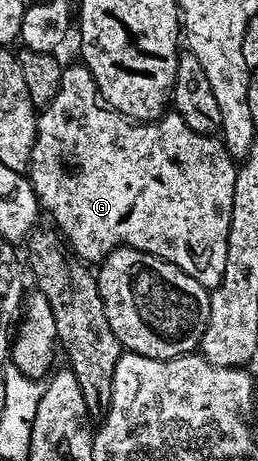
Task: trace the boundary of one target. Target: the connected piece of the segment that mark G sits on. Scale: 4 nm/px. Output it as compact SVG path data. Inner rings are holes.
M81 62L67 63L63 67L56 96L52 98L52 102L47 108L38 112L38 129L36 130L36 142L32 146L28 179L31 186L34 187L34 193L38 195L39 205L46 207L47 204L50 207L50 212L54 215L55 222L58 223L56 225L57 231L68 241L69 251L75 257L78 255L83 256L86 260L100 262L113 248L119 246L135 248L174 264L180 270L184 270L184 274L196 278L196 282L200 282L200 286L204 286L208 290L218 288L224 278L224 270L226 269L228 226L232 218L232 202L234 201L234 187L236 186L237 177L236 161L221 139L214 136L205 136L196 130L192 130L188 126L188 122L184 122L184 118L180 118L176 114L163 114L157 120L149 122L127 120L126 117L121 116L116 109L111 108L106 103L92 78L92 74ZM58 152L66 153L62 157L58 157Z

